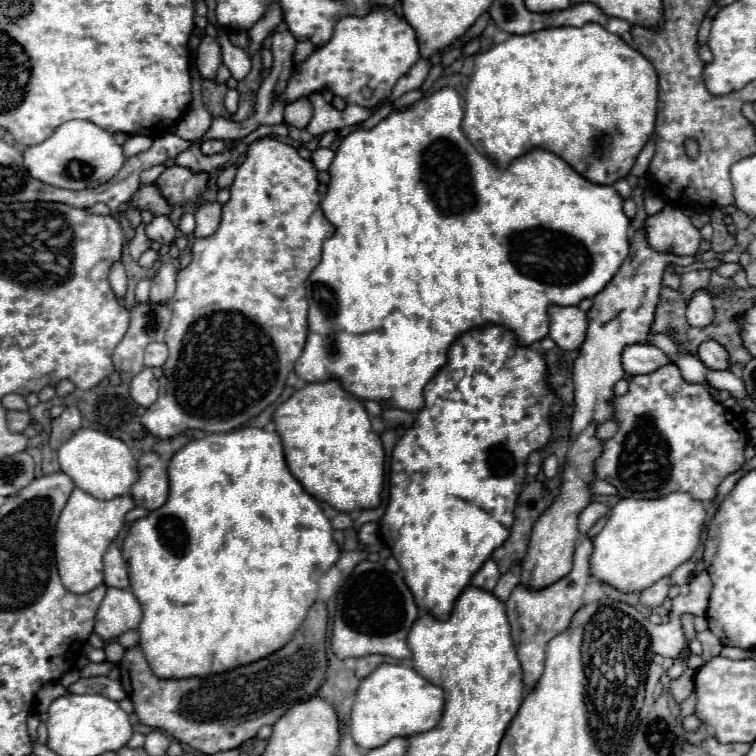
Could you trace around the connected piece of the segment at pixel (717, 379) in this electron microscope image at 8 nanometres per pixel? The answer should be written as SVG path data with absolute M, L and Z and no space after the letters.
M707 369L707 383L715 389L725 389L729 391L733 397L745 397L745 385L739 377L735 377L731 371L713 371Z

